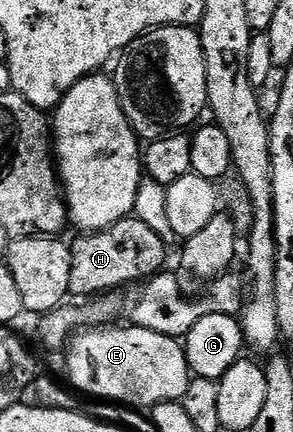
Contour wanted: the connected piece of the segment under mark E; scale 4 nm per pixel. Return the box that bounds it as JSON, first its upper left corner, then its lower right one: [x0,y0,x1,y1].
[65,325,193,408]

